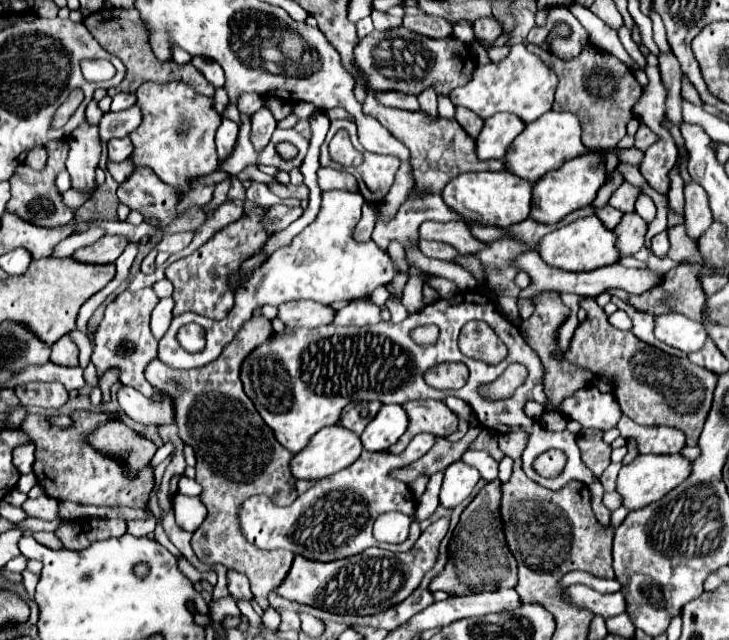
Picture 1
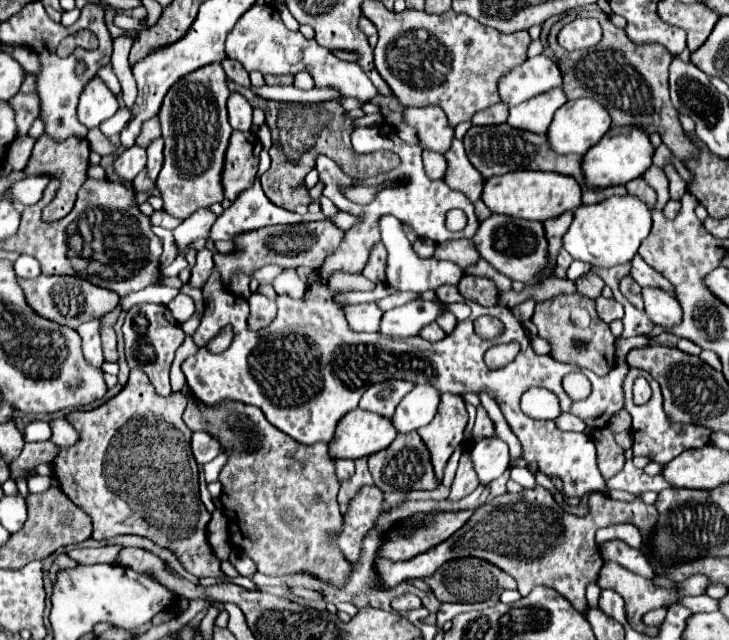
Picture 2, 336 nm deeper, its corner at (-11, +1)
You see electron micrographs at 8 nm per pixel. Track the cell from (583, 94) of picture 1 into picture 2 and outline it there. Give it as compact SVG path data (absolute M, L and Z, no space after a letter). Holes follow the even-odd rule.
M581 11L581 17L595 17L603 27L603 39L599 45L583 51L565 51L557 43L559 31L569 23L569 19L575 19L575 15L567 15L561 21L557 21L549 33L549 45L557 59L561 61L561 73L563 73L563 89L569 99L579 97L593 97L599 103L603 103L613 119L613 127L623 125L635 125L645 129L647 133L659 131L663 137L663 143L673 151L673 155L681 161L689 157L697 157L695 145L687 139L685 131L679 123L679 113L671 105L669 99L669 65L671 55L663 45L635 45L627 33L611 23L611 19L603 11Z

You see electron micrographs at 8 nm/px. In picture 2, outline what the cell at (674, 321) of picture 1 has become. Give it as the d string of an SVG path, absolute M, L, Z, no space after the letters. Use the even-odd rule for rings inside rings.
M641 289L645 301L645 313L655 325L671 327L681 321L681 307L673 293L665 289Z

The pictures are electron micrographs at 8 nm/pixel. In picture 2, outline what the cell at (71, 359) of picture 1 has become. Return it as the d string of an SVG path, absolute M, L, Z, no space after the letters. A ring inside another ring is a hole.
M105 327L101 335L103 335L105 361L117 361L119 359L119 353L117 353L117 335L115 335L113 327Z

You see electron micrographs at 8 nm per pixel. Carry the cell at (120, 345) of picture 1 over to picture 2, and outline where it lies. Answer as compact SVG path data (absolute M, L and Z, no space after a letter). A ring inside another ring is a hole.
M135 305L133 309L127 311L125 323L123 323L123 333L125 333L125 357L129 367L137 367L145 371L157 389L159 395L169 395L171 385L169 385L169 367L173 363L177 347L183 343L185 333L181 331L179 323L173 321L171 311L165 305Z

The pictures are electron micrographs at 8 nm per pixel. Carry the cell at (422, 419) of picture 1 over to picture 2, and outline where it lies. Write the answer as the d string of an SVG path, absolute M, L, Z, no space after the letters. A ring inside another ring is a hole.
M443 393L435 419L419 429L423 443L431 451L435 475L441 481L443 467L447 465L455 447L463 441L463 429L467 425L467 409L461 395Z

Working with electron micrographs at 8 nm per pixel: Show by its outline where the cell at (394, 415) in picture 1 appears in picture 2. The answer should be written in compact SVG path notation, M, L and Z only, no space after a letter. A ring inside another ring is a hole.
M415 385L411 393L403 397L399 403L393 425L399 433L411 433L419 427L431 423L437 413L437 405L441 401L441 393L431 385Z

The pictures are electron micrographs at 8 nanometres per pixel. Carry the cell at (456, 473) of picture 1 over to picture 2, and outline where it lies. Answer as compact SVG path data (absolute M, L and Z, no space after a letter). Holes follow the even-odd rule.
M499 437L475 441L471 447L471 457L481 485L491 483L509 467L509 447Z

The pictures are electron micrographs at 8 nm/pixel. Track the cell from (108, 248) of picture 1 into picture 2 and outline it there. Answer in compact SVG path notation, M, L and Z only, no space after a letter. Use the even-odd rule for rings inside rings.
M211 63L179 79L163 99L159 119L165 141L165 163L157 177L157 187L161 191L165 211L177 219L187 219L197 209L223 201L221 171L233 131L227 121L225 107L229 93L221 63Z

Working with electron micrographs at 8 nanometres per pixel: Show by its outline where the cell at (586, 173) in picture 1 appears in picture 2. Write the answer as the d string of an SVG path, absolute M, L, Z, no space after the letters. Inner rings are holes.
M619 127L611 129L597 145L593 145L587 155L583 157L583 175L589 187L611 187L611 185L623 185L635 177L641 177L651 167L651 157L655 153L655 147L649 141L649 135L643 133L643 129L633 127Z

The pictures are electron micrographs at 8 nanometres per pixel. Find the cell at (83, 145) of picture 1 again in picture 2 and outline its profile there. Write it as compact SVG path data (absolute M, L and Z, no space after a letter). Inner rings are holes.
M95 77L95 81L87 83L81 93L77 115L79 121L91 129L91 127L99 127L105 119L113 117L117 109L119 109L117 97L99 77Z

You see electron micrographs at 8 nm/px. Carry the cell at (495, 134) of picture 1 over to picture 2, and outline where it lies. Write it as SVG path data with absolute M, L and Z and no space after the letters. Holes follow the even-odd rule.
M563 87L549 89L543 95L537 95L517 107L509 109L509 123L517 129L543 133L549 129L555 111L567 101Z

